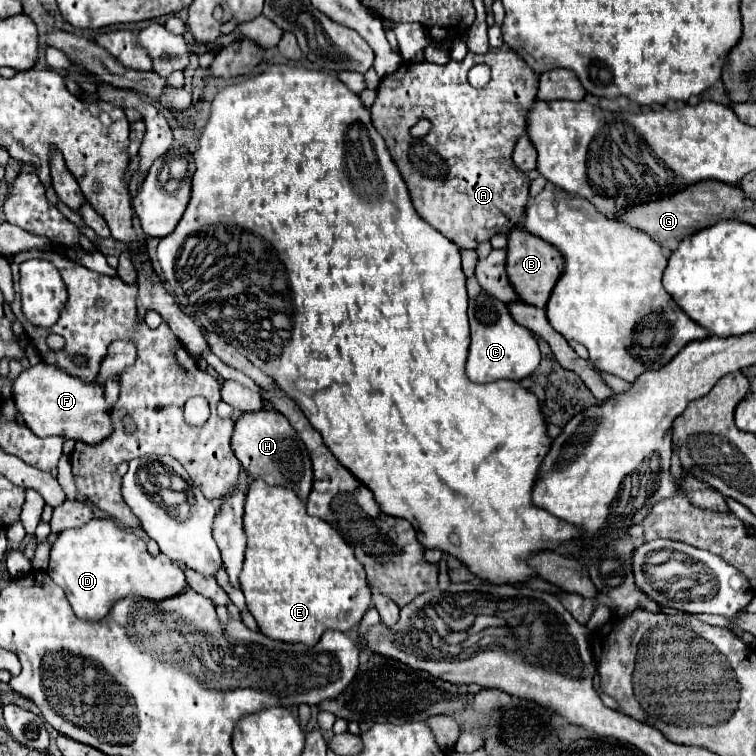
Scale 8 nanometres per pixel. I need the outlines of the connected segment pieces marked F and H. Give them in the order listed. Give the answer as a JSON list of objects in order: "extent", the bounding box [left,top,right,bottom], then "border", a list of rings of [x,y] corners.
[{"extent":[13,363,113,445],"border":[[[39,363],[25,369],[13,381],[13,399],[23,421],[37,437],[59,435],[73,441],[83,441],[87,445],[97,445],[105,441],[109,433],[113,433],[113,407],[109,407],[105,401],[105,387],[97,385],[95,381],[81,381],[57,365]]]},{"extent":[231,409,313,501],"border":[[[259,409],[257,413],[241,413],[239,419],[235,421],[231,447],[249,477],[263,479],[269,485],[287,487],[295,491],[301,501],[307,499],[313,483],[313,467],[309,451],[297,437],[297,431],[291,429],[289,421],[279,411]]]}]

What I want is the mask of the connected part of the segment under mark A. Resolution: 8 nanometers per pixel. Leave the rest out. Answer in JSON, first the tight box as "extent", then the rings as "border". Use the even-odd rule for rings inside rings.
{"extent":[371,51,539,249],"border":[[[489,51],[485,55],[469,53],[465,61],[451,61],[447,65],[403,63],[399,71],[381,79],[377,99],[371,105],[373,127],[385,139],[387,149],[407,183],[413,207],[419,217],[431,227],[441,231],[447,239],[457,243],[461,249],[475,249],[479,243],[489,241],[495,233],[509,233],[525,213],[529,199],[529,177],[519,171],[511,159],[517,139],[527,129],[527,111],[535,103],[539,79],[533,69],[513,51]],[[473,63],[491,67],[491,81],[483,89],[473,89],[467,81],[467,73]],[[419,119],[429,119],[431,129],[421,139],[413,139],[409,133]]]}

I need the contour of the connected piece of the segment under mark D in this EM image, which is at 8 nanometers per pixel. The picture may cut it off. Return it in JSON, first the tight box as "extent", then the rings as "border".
{"extent":[47,519,187,621],"border":[[[91,519],[83,527],[61,531],[51,547],[47,575],[67,593],[75,615],[85,621],[103,619],[113,603],[125,595],[139,593],[151,601],[161,601],[187,587],[179,565],[163,553],[151,557],[145,541],[113,519]]]}

